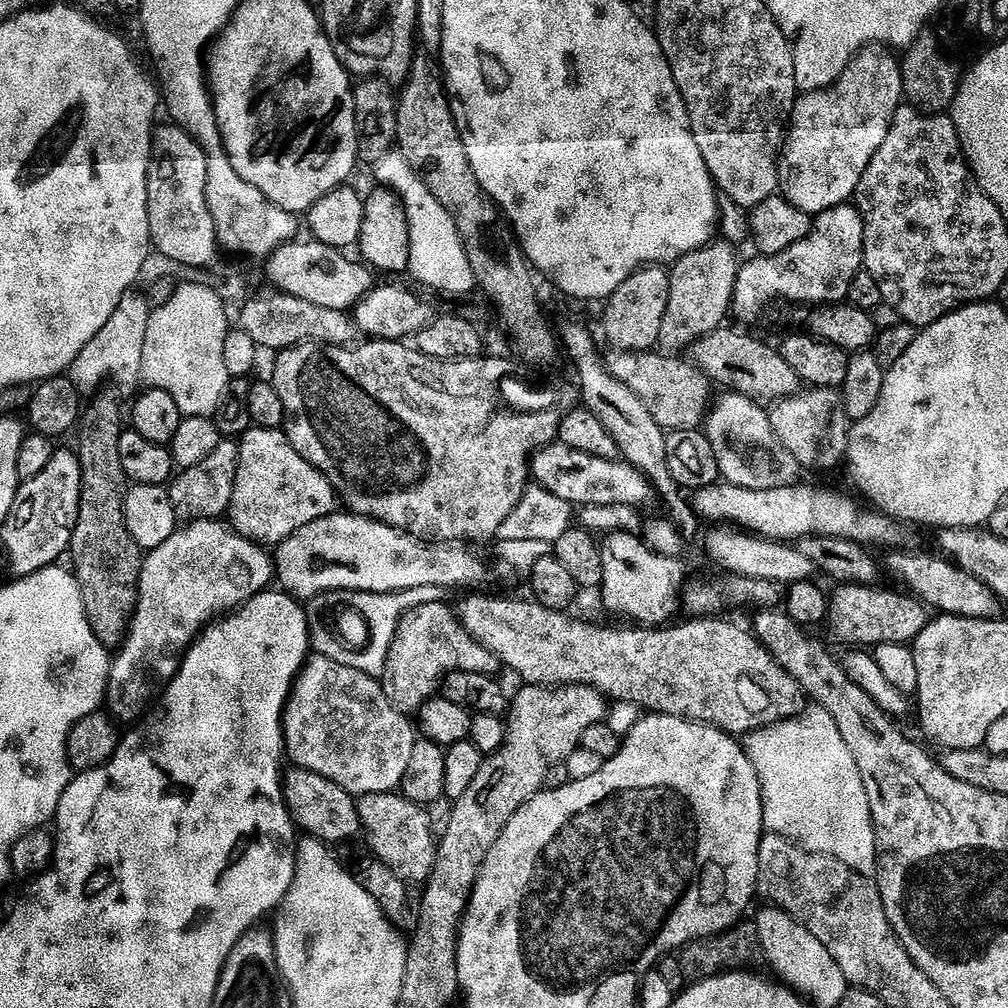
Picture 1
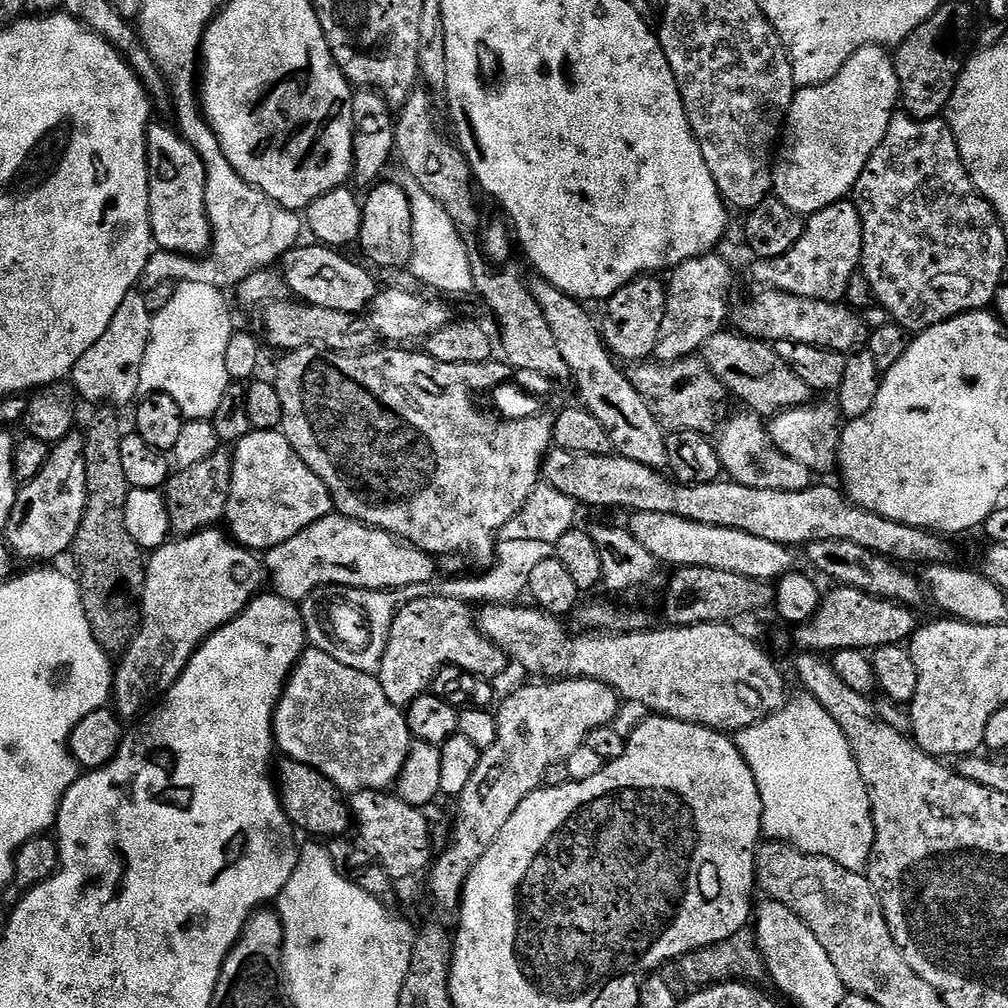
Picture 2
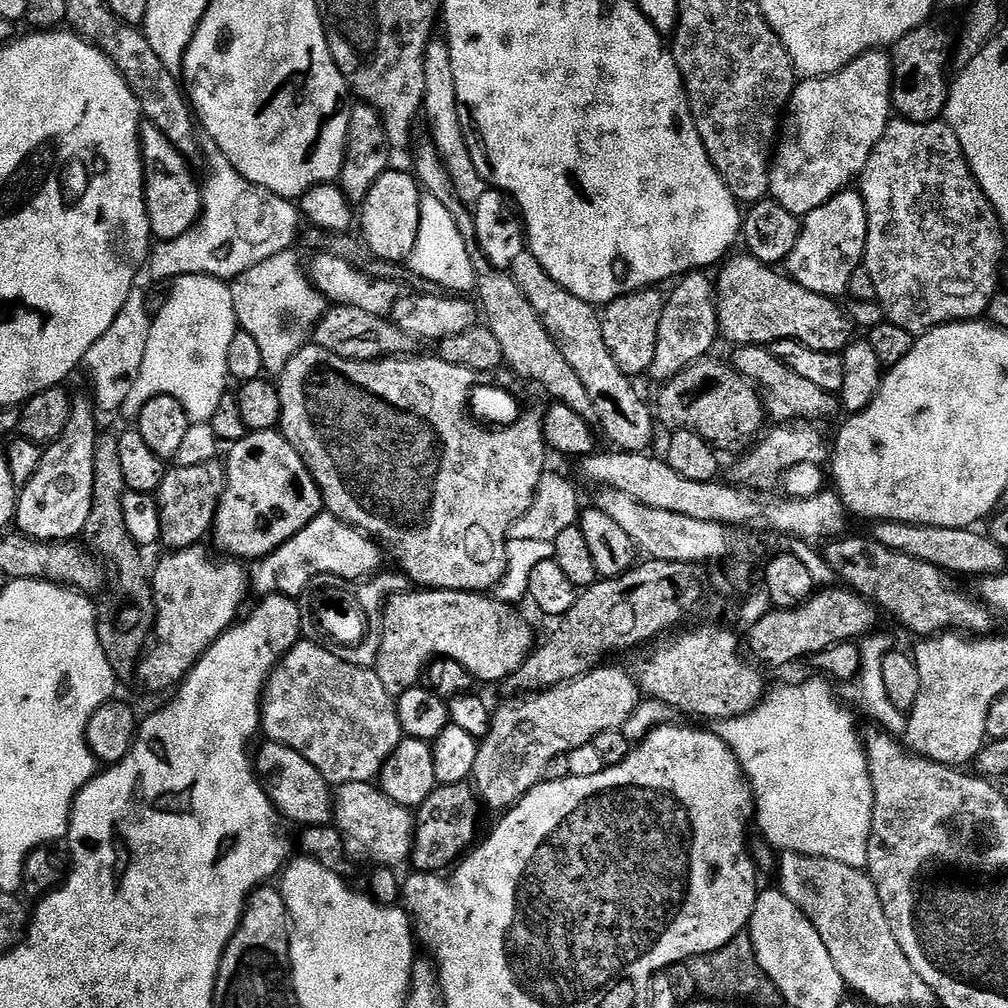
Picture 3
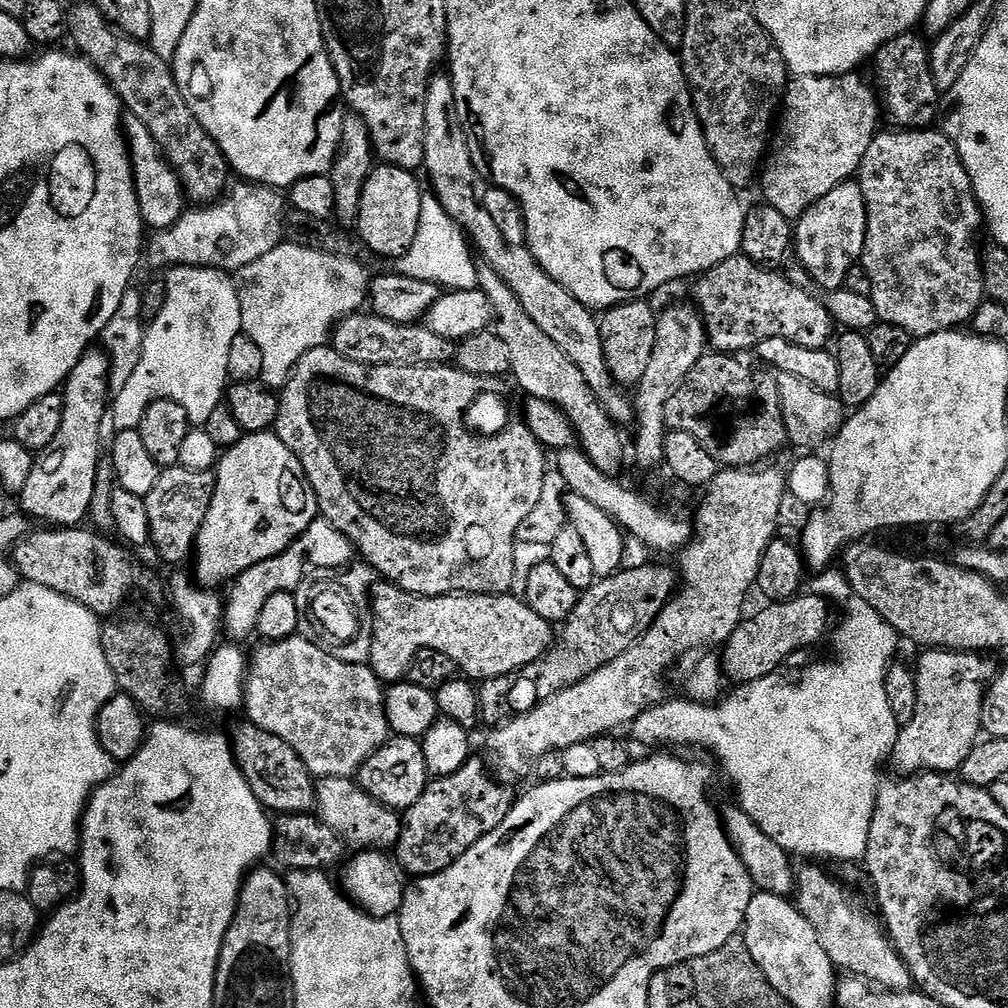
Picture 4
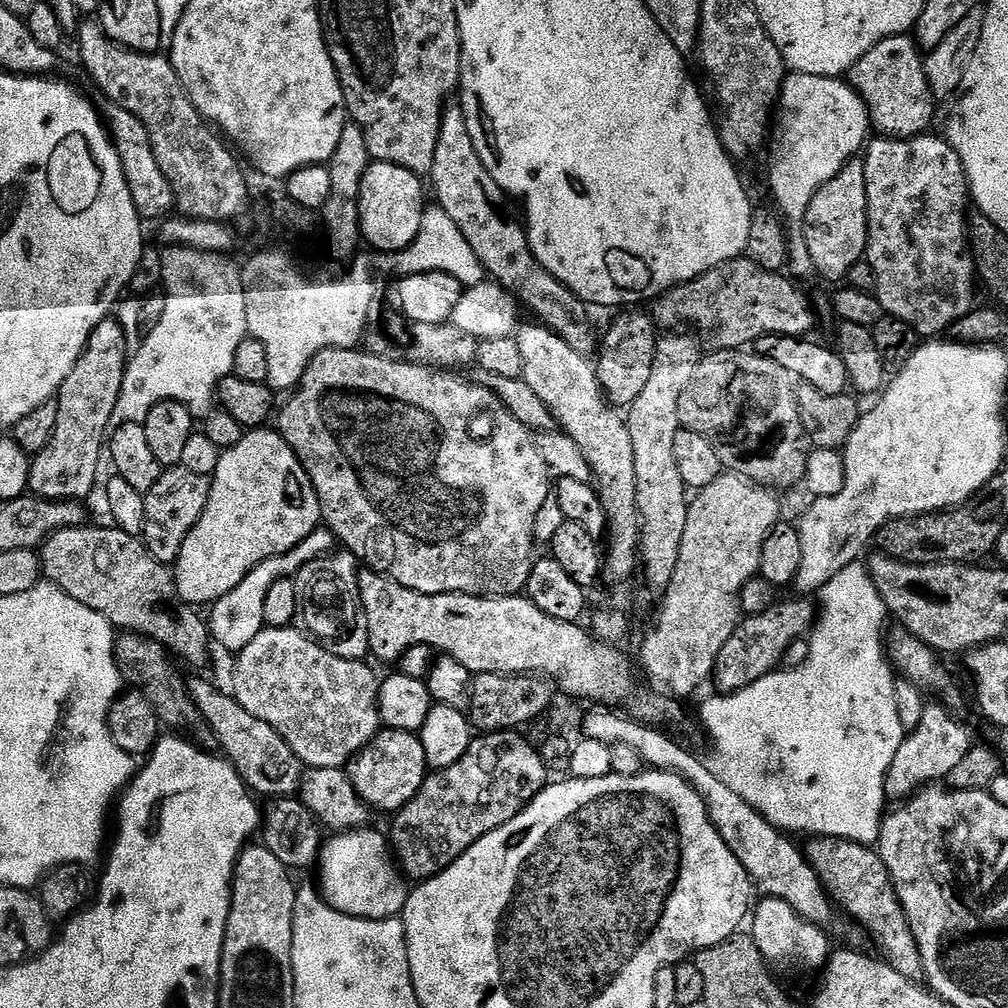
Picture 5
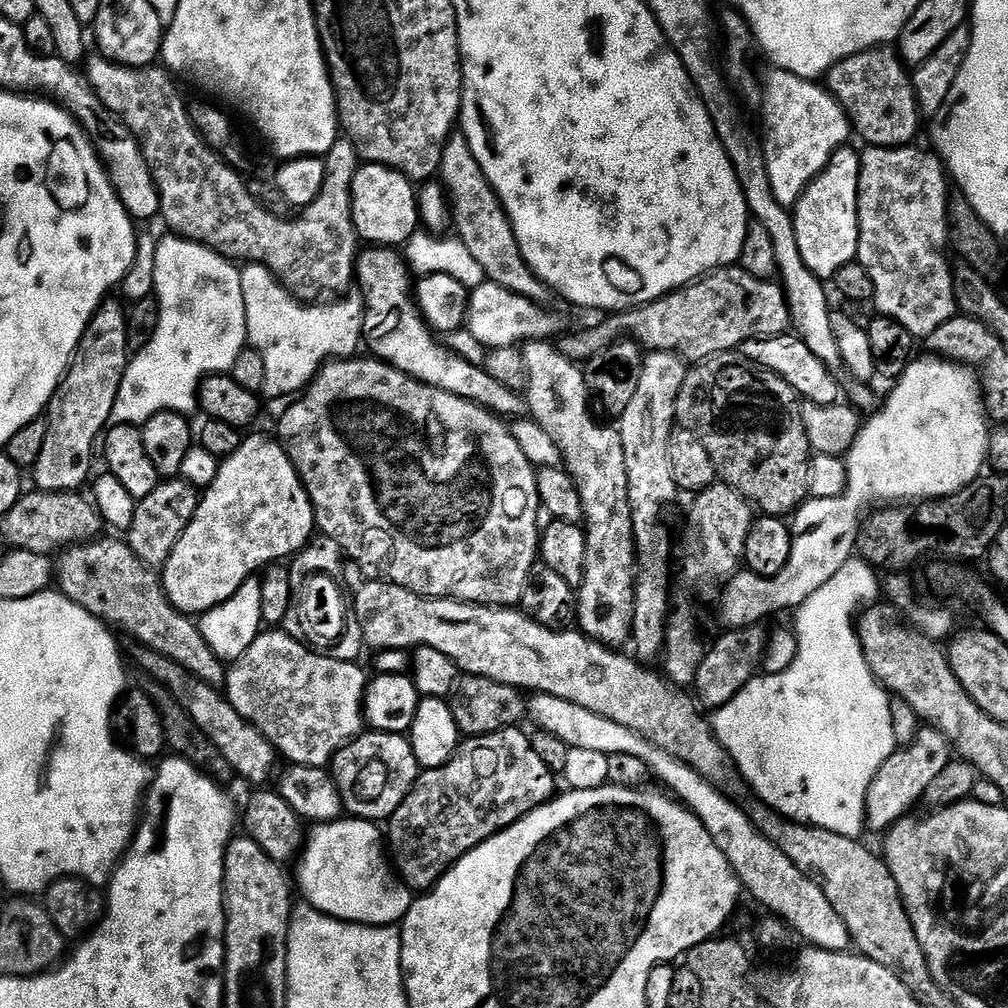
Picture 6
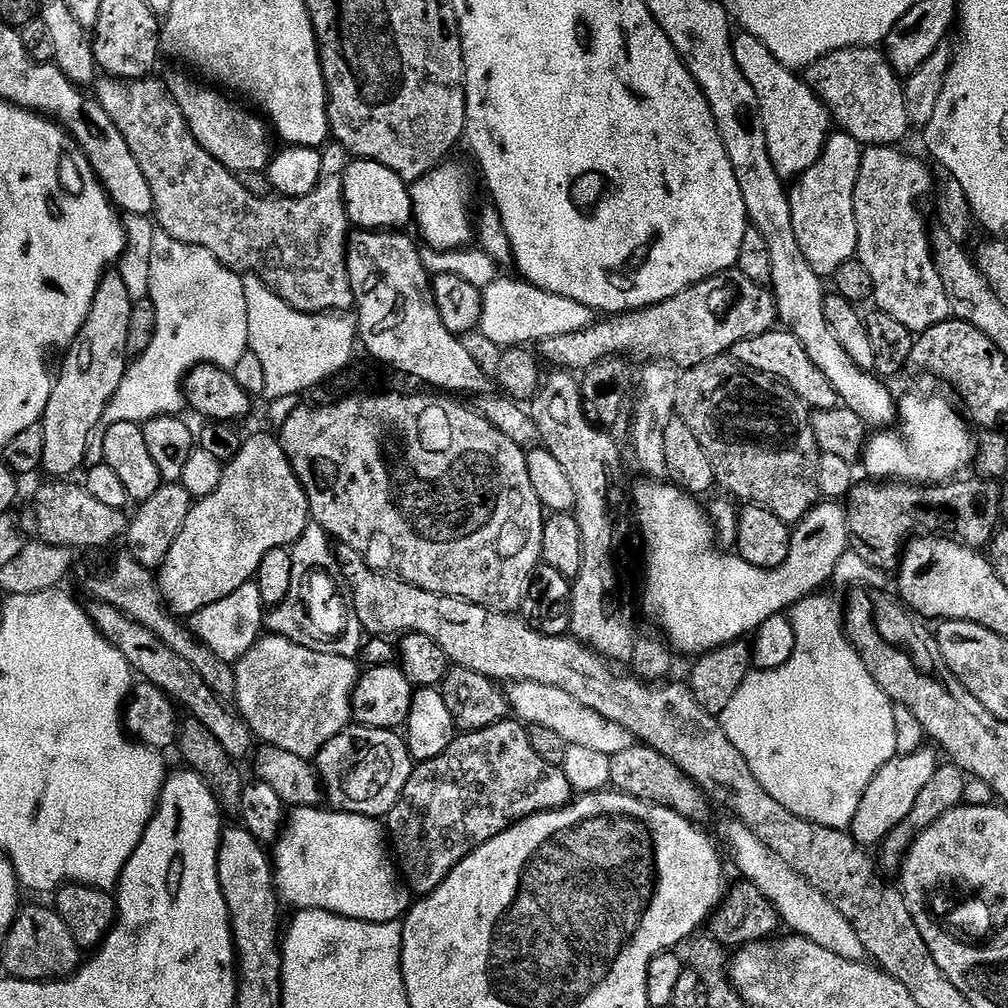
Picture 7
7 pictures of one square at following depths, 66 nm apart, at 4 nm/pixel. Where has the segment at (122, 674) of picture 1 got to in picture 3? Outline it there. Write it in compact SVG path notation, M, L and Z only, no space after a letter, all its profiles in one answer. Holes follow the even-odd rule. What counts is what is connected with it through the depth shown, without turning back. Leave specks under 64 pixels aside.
M204 546L164 555L150 572L156 627L150 647L140 657L134 673L148 692L164 692L183 684L188 671L203 658L208 647L237 623L244 595L250 592L249 569L235 558L211 556Z

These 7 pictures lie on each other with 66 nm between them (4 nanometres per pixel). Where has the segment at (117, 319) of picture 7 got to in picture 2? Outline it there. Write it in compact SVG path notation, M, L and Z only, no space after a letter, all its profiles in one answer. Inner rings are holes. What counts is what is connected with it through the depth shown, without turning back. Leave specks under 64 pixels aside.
M80 434L67 436L51 445L46 466L30 483L17 491L14 510L8 519L6 539L8 547L17 557L24 560L52 560L55 556L67 553L76 541L78 526L82 526L82 514L86 510L86 458L84 457L84 437Z

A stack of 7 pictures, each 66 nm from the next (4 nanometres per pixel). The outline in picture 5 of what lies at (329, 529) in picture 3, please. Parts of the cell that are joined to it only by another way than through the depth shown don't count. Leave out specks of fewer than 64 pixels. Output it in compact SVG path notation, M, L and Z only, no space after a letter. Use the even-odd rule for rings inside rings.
M321 526L315 528L306 538L302 538L302 542L298 542L298 546L294 546L286 554L266 558L266 562L254 566L254 570L250 570L246 578L242 578L242 582L238 582L238 586L230 590L230 594L226 594L211 605L212 617L209 615L206 620L211 639L215 643L217 640L226 651L232 652L231 654L240 653L252 641L254 634L258 634L266 627L264 611L266 594L270 594L270 586L274 586L274 582L279 580L295 577L297 575L295 572L302 571L311 560L326 555L332 547L337 547L337 544L336 537L328 531L327 527Z

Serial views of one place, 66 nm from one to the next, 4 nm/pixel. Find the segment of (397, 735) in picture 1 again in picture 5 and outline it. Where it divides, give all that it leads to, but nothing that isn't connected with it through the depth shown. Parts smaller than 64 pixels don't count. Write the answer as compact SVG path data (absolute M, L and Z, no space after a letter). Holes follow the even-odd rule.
M266 626L258 634L254 634L252 641L238 653L235 660L236 673L232 676L232 687L230 687L232 696L250 714L254 714L254 718L262 718L262 722L266 722L266 726L274 726L274 730L278 730L280 737L292 747L294 754L300 760L301 764L308 768L344 768L381 731L378 676L375 676L367 668L367 663L364 660L347 660L346 658L338 658L334 654L330 654L330 650L326 650L321 644L316 643L307 632L301 630L299 627L269 628Z

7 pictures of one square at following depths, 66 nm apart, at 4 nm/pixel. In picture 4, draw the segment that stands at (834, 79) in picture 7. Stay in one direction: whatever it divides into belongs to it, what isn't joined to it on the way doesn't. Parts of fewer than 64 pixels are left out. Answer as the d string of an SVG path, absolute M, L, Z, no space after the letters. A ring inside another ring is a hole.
M911 31L902 33L898 38L890 38L890 42L883 44L874 57L874 87L883 115L887 119L889 116L896 123L893 125L900 130L932 128L942 112L942 94L935 86L934 75L931 73L929 41L923 35L916 35L915 31Z

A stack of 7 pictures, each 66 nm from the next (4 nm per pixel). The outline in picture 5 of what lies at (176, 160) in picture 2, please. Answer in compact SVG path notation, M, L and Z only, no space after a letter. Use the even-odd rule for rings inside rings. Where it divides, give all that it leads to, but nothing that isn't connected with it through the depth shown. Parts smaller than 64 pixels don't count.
M111 102L105 105L102 116L106 121L108 135L112 138L112 145L118 150L118 158L126 174L126 186L130 186L130 198L134 198L138 214L145 221L159 221L167 217L173 211L176 199L170 182L166 182L166 174L162 174L162 166L158 166L158 158L154 158L154 146L150 146L150 134L146 134L146 126L142 126L142 122L138 122L130 110L122 110L122 106Z

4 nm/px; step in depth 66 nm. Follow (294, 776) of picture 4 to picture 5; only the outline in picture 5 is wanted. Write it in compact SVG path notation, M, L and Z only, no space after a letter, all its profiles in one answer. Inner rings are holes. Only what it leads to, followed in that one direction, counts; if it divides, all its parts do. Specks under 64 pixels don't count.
M191 677L188 692L204 720L214 730L223 755L257 797L295 797L299 793L305 765L301 764L292 747L280 737L274 726L266 726L262 718L254 718L254 714L241 706L231 693L222 692L202 678Z

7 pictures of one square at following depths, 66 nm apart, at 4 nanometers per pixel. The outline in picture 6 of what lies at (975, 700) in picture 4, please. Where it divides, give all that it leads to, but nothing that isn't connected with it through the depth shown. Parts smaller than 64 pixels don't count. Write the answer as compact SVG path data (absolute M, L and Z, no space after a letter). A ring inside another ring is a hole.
M936 726L925 727L925 732L913 742L909 748L901 747L885 762L876 781L869 792L866 824L869 829L887 833L892 825L903 820L913 811L916 803L924 800L926 790L930 790L930 782L946 770L946 766L954 759L954 744L948 736Z

